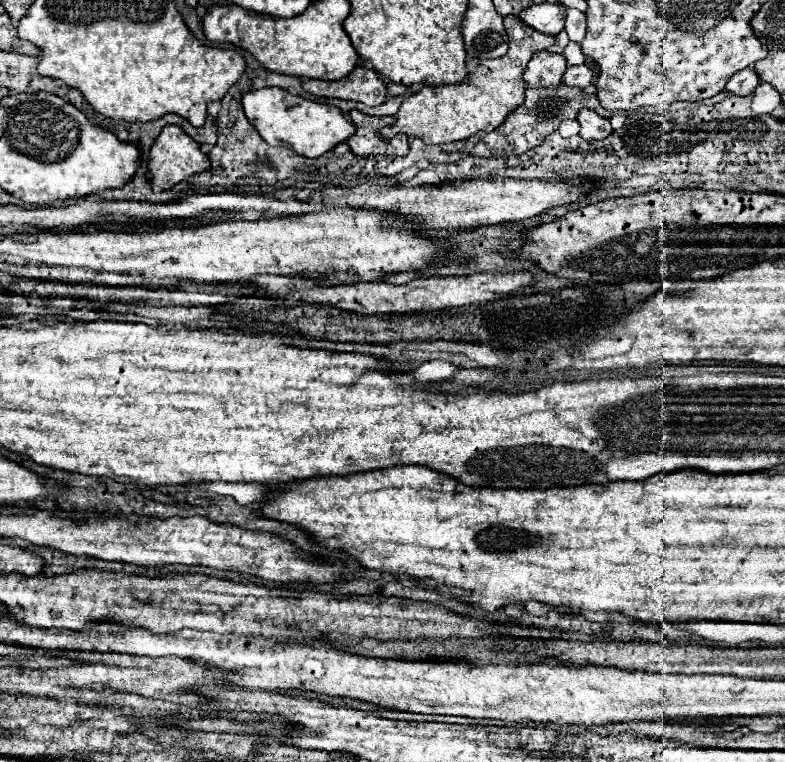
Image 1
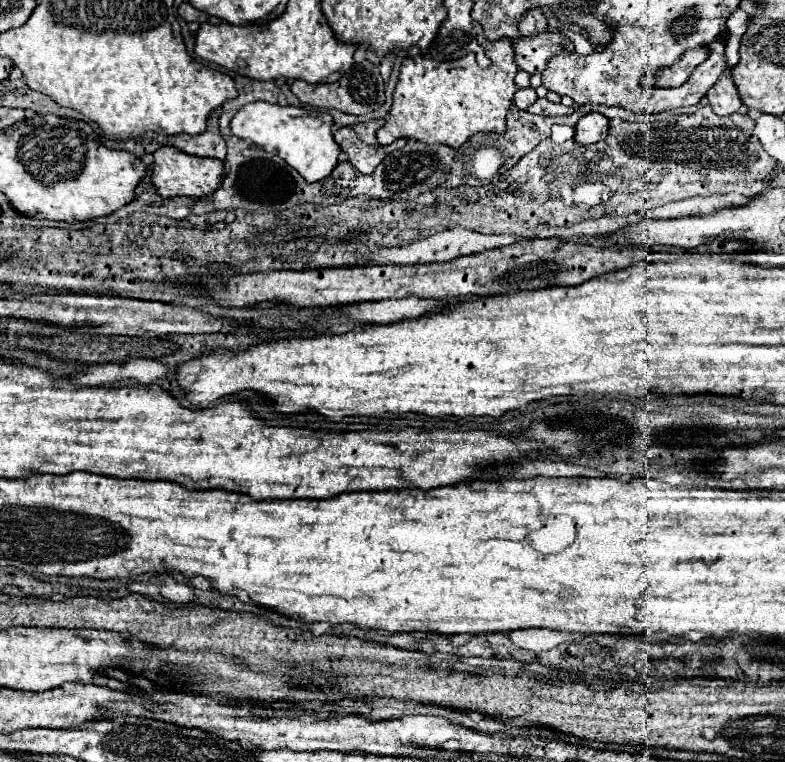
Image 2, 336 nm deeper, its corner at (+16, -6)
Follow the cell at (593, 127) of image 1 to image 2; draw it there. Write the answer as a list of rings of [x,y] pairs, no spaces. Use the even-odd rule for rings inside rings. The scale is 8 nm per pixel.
[[[596,111],[588,113],[576,123],[574,139],[582,145],[598,143],[606,139],[606,135],[608,135],[608,117],[604,117],[602,113],[596,113]]]

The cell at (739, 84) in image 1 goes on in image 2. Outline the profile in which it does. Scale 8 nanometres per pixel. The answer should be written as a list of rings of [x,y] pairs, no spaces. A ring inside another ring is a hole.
[[[718,83],[714,85],[714,91],[708,91],[706,97],[716,115],[732,115],[742,107],[738,91],[718,91]]]

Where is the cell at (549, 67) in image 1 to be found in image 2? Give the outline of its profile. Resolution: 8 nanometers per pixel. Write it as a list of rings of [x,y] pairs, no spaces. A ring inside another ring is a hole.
[[[532,87],[520,89],[520,91],[516,91],[516,95],[514,95],[514,105],[516,105],[518,109],[528,109],[534,101],[536,101],[536,91],[534,91]]]

